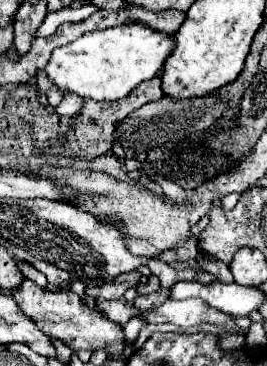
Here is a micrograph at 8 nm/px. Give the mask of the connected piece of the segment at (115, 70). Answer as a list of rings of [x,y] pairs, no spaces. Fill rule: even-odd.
[[[139,22],[121,24],[83,34],[79,40],[55,48],[45,72],[61,92],[69,90],[91,100],[121,100],[143,80],[159,76],[173,46],[173,34],[169,32],[153,30]]]

